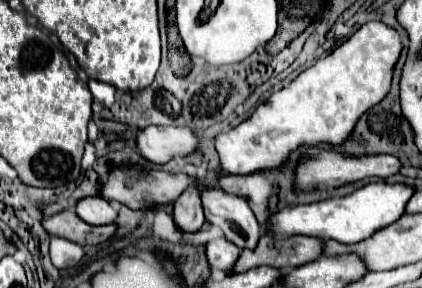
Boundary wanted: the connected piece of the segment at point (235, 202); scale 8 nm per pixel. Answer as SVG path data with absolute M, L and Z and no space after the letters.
M204 189L202 205L208 223L218 225L238 249L254 249L258 245L260 225L244 197L224 193L222 189Z

